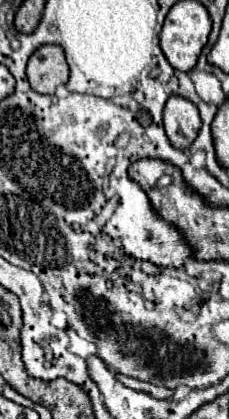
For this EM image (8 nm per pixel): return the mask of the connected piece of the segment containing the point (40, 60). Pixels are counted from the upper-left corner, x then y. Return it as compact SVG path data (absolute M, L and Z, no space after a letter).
M42 45L36 49L26 67L28 83L36 93L54 95L58 85L68 83L68 63L58 45Z

